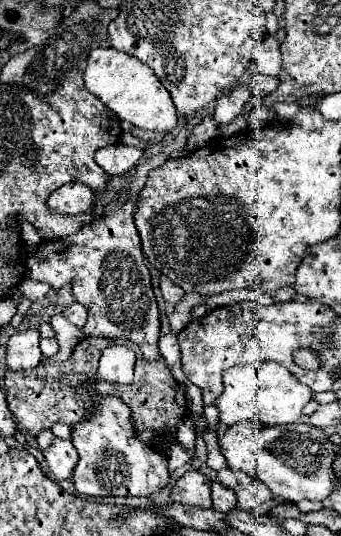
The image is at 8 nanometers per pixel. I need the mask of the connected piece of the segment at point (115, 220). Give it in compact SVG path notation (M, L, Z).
M129 195L109 215L93 215L91 223L63 239L43 239L37 247L39 257L27 257L27 277L37 283L49 283L59 289L71 283L77 303L87 311L87 323L82 328L85 337L129 339L141 347L145 359L159 357L159 309L151 287L151 273L141 251L141 237L135 227L135 211L141 195Z

